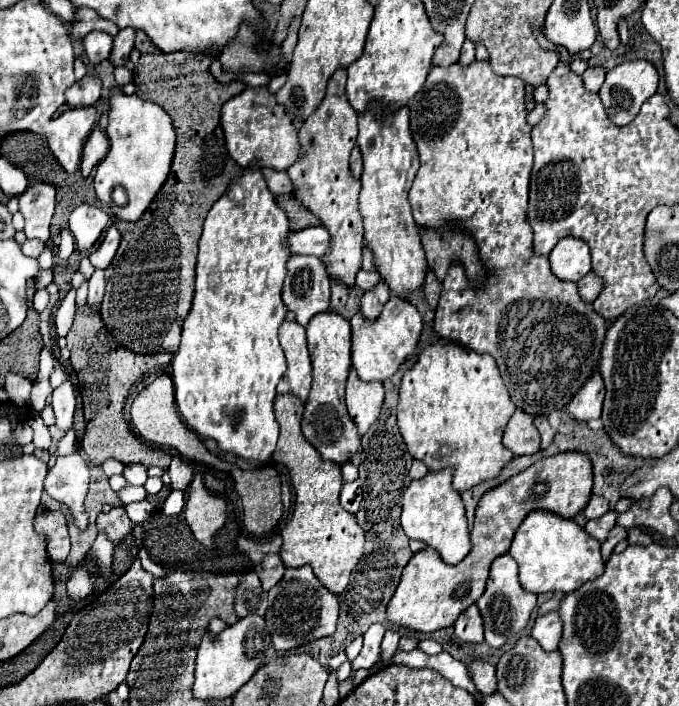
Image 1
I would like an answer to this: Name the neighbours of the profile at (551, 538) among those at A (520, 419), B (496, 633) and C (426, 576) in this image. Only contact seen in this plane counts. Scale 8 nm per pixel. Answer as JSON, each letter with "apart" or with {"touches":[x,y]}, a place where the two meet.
{"A":"apart","B":{"touches":[518,576]},"C":{"touches":[531,511]}}

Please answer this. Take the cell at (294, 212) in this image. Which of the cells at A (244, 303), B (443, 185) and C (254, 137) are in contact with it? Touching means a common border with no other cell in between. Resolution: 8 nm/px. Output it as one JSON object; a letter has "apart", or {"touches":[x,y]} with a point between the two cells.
{"A":{"touches":[284,213]},"B":"apart","C":"apart"}

